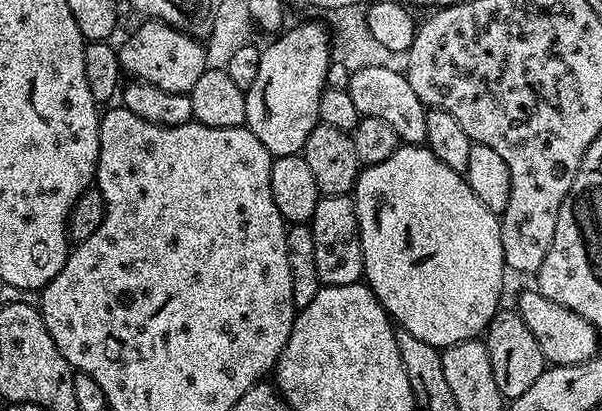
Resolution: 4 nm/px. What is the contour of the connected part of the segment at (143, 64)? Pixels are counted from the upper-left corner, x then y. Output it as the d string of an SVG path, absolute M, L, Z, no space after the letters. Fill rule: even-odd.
M143 20L140 23L123 43L118 43L120 71L131 74L127 76L132 79L165 88L165 92L190 94L193 84L208 70L204 43L163 22Z

